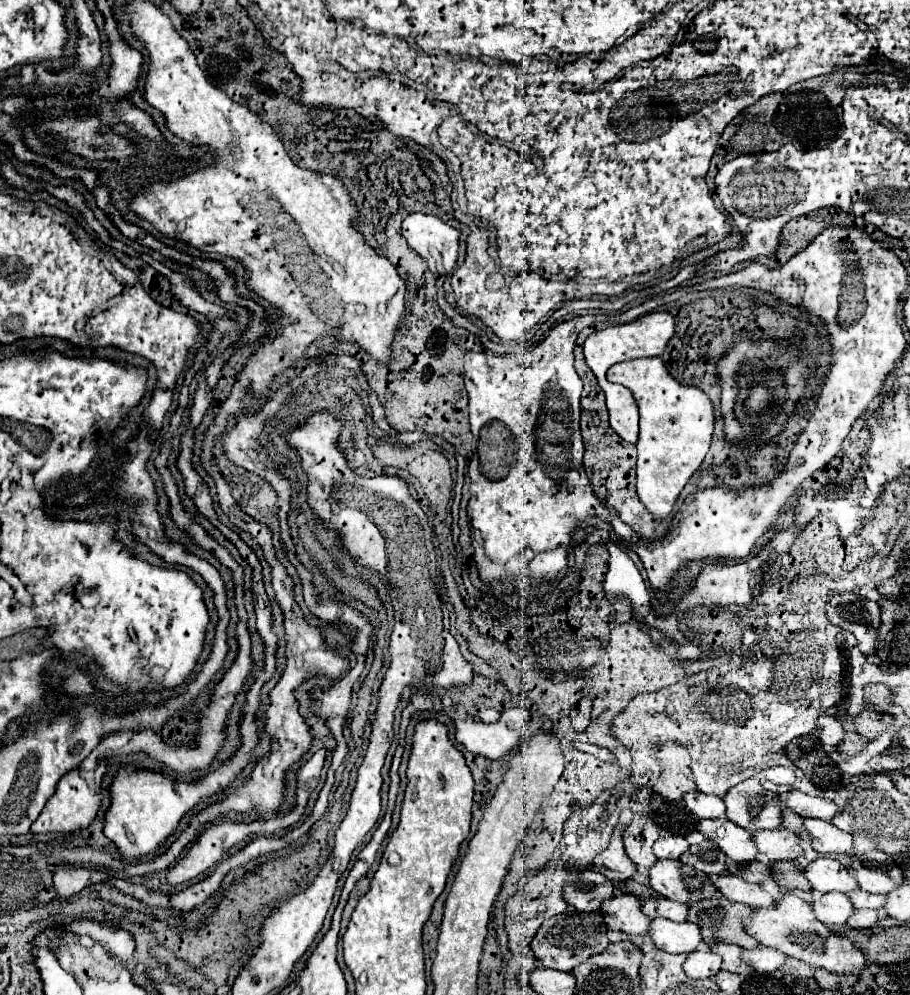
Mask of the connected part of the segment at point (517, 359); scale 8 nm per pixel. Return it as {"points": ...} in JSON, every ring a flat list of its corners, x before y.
{"points":[[590,316,584,318,572,318,568,322,558,324,550,336,544,342,527,349,520,354,512,356,498,356,498,354,484,354,484,352,468,352,464,356,464,380,466,380,466,390,470,396,470,426,474,440,478,446,474,448,474,462,468,464,468,476,470,476,470,492,472,498,468,502,468,518,470,518,470,528,472,528,472,546,474,546,474,560,480,570,482,582,490,580,506,580,512,576,528,576,534,586,538,586,544,578,554,580,558,572,566,568,568,562,568,470,576,470,580,466,580,454,584,454,584,444,580,436,580,392,582,392,582,380,574,370,574,344,582,328,592,326]]}

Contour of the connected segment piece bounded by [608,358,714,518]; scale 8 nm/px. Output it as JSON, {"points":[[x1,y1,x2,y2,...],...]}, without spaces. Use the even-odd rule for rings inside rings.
{"points":[[638,358,612,366,608,380,632,390,640,408,638,436,638,476,636,486,644,506,656,516,666,518,678,494,700,468,714,432,714,404,696,386,684,386,674,380,662,358]]}

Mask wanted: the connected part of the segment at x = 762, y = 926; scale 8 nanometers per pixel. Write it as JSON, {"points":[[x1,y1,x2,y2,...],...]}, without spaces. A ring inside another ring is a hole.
{"points":[[784,892,776,902,778,904,772,908,752,910,750,920,744,924,748,936,756,938,764,946,780,950,786,956,792,956,810,966,824,968,836,974,858,972,866,964,864,954,858,950,858,946,852,940,834,936,822,922,816,922,816,918,812,918,812,906,808,902,804,902,792,892]]}

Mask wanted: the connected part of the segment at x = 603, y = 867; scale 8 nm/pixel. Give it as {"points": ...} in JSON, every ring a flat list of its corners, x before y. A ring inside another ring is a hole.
{"points":[[626,808,620,812,620,820,618,820,618,826,612,830,612,838,610,838,610,844,604,852,596,854,594,860,592,860,592,866,604,874,610,882,624,882,628,880,636,866,632,866,632,860,624,854,624,844,622,844,622,828,632,820,632,812]]}

